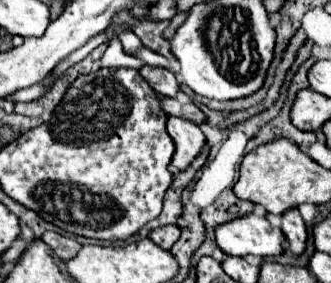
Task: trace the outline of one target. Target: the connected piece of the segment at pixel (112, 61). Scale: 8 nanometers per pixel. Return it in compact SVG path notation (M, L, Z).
M110 40L108 50L104 52L104 56L100 58L100 68L140 68L144 62L124 54L120 40Z

